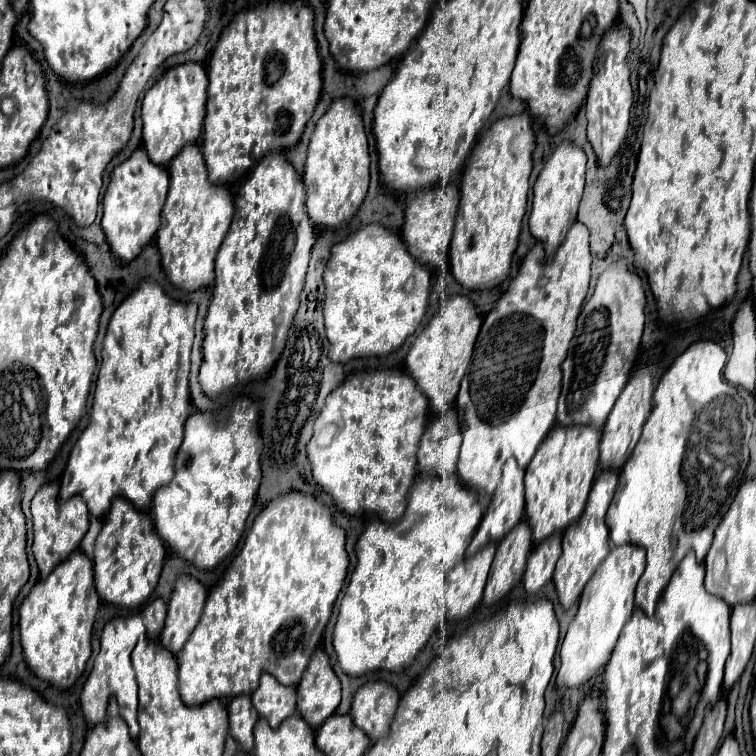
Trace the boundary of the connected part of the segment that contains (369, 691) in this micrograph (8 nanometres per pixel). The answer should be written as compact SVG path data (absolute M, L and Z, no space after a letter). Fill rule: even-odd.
M372 681L358 689L352 703L352 719L364 733L376 743L382 737L388 737L390 723L398 709L400 695L396 687L384 681Z

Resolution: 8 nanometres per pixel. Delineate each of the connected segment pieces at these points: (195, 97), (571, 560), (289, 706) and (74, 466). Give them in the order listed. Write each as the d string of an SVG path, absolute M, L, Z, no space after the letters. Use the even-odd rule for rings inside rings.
M184 63L172 67L144 97L142 119L144 119L144 149L152 163L166 167L186 145L194 145L202 133L206 115L206 89L208 77L200 63Z
M612 469L612 471L602 471L594 485L592 485L592 491L588 495L588 503L586 503L586 509L582 513L582 517L578 521L574 521L566 531L564 531L564 537L562 537L562 555L558 559L558 565L556 565L556 571L554 571L554 585L556 585L556 591L558 591L558 599L562 603L564 609L570 609L578 597L582 595L588 579L592 577L592 573L596 571L596 567L604 561L604 557L610 553L610 537L608 537L608 527L604 523L604 515L606 515L606 509L614 497L614 491L616 491L616 483L618 483L618 473Z
M264 673L260 677L258 689L252 693L252 703L262 719L266 719L272 729L296 713L296 689L280 685L272 675Z
M140 283L132 295L114 311L102 347L102 365L96 379L90 425L72 447L68 465L60 479L60 499L80 495L92 517L104 519L112 497L128 497L136 509L146 511L154 491L174 477L174 457L184 437L184 423L190 415L190 351L194 341L196 305L168 299L156 283Z

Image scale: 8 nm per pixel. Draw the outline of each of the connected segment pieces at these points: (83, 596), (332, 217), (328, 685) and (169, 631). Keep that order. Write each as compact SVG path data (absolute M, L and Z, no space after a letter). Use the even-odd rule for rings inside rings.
M72 553L66 561L56 565L48 579L38 581L36 587L22 601L20 641L26 665L32 673L58 689L70 689L86 669L92 653L92 627L100 599L94 589L93 567L84 553Z
M336 99L316 123L304 169L304 185L308 193L306 209L316 227L338 229L342 223L352 221L368 191L368 165L368 139L362 117L356 113L352 99Z
M316 649L298 685L298 713L312 729L318 729L334 715L338 703L340 679L332 671L328 655L322 649Z
M182 575L176 581L174 593L168 603L168 615L166 625L160 635L160 645L166 649L172 649L174 655L178 655L196 629L202 609L206 601L206 589L196 581L194 577Z

